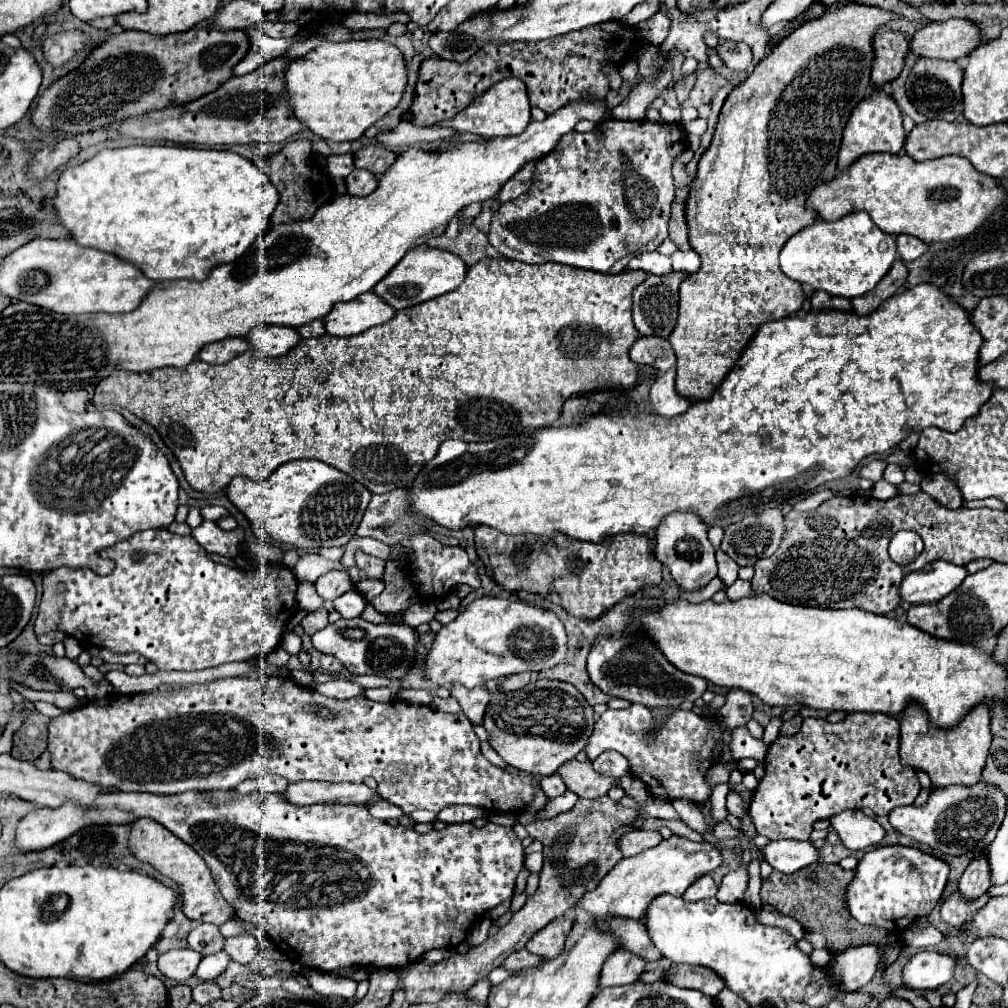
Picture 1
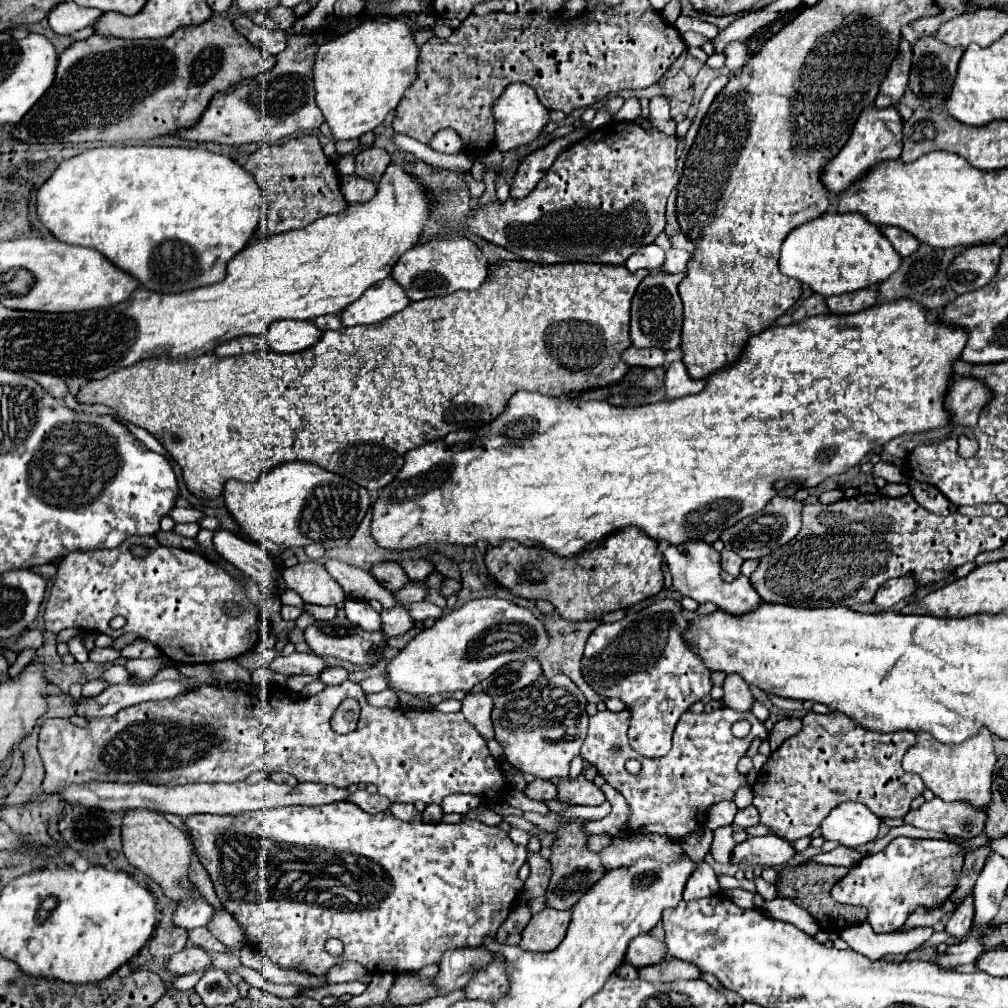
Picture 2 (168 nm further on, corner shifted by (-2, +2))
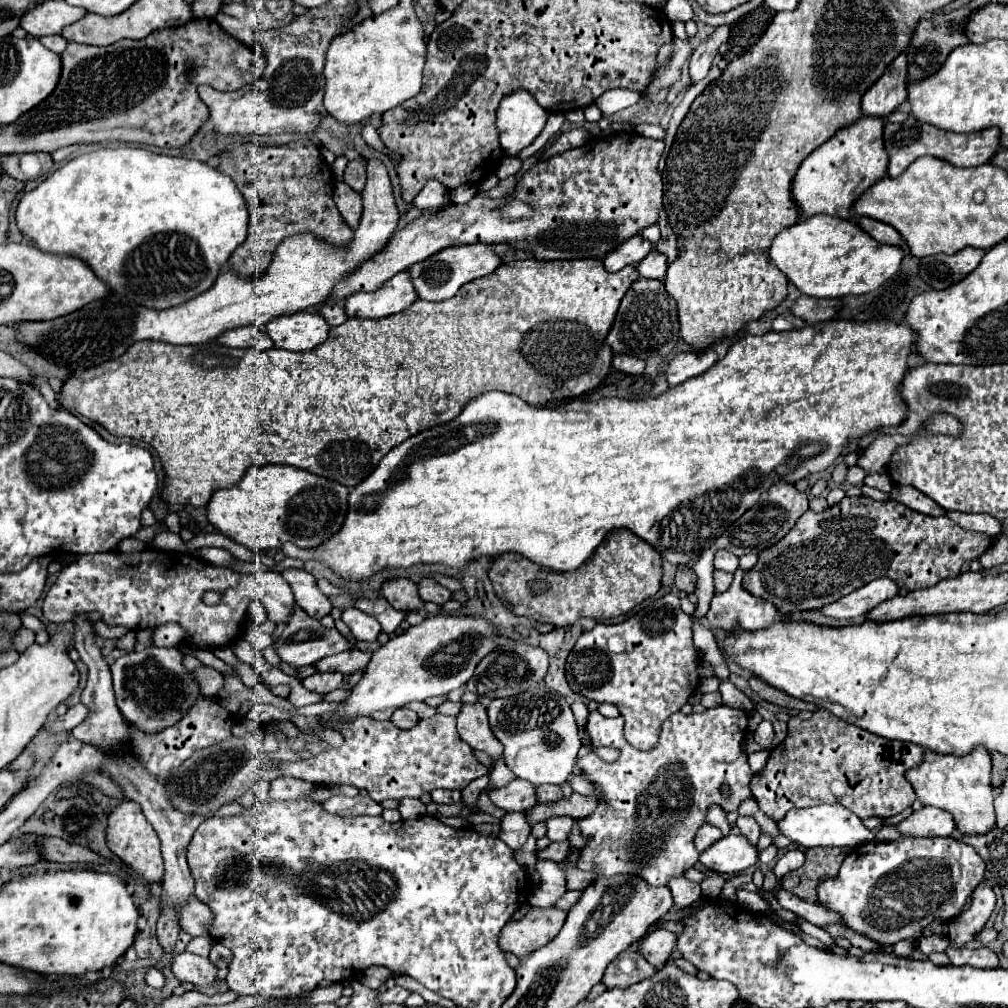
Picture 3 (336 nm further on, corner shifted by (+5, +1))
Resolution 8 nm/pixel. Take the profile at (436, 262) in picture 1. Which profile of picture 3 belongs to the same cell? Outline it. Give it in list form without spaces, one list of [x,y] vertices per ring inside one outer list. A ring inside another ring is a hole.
[[[475,243],[475,245],[447,247],[447,249],[431,255],[431,257],[415,263],[413,267],[407,269],[407,273],[411,277],[411,283],[413,283],[415,293],[417,293],[419,299],[443,301],[443,299],[451,299],[465,283],[493,273],[499,263],[501,263],[501,259],[493,253],[491,245]]]

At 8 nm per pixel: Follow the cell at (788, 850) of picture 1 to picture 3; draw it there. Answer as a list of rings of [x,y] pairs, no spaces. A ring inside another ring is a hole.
[[[727,835],[709,847],[699,861],[717,873],[741,873],[759,861],[759,849],[743,835]]]

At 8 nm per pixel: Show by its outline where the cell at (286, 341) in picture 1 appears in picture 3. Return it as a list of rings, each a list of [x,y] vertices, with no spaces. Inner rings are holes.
[[[301,311],[297,315],[283,315],[267,323],[267,335],[277,349],[309,351],[327,339],[329,325],[321,315],[313,311]]]

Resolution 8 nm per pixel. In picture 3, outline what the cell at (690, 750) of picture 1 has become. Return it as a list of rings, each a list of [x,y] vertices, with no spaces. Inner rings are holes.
[[[719,705],[719,707],[715,707],[715,709],[705,709],[703,713],[691,713],[691,715],[675,713],[675,715],[669,717],[669,721],[663,723],[661,741],[659,741],[659,745],[657,745],[657,759],[653,759],[653,751],[637,751],[637,749],[633,749],[633,747],[625,741],[625,737],[623,737],[623,719],[621,719],[621,717],[617,717],[617,719],[607,719],[607,717],[603,717],[599,711],[589,713],[585,729],[587,729],[587,735],[589,735],[589,739],[591,739],[593,749],[597,749],[597,747],[615,747],[615,749],[621,751],[621,755],[619,755],[617,763],[613,763],[613,765],[603,763],[601,759],[597,759],[595,751],[591,751],[589,755],[585,755],[585,757],[579,759],[581,775],[583,775],[585,779],[589,779],[593,785],[601,787],[601,791],[603,791],[603,795],[605,795],[605,801],[599,801],[599,807],[597,807],[597,811],[595,811],[593,815],[589,815],[589,817],[585,817],[585,819],[579,821],[579,829],[581,829],[581,833],[583,833],[585,837],[589,837],[589,843],[587,843],[585,849],[581,851],[581,857],[579,857],[579,861],[577,861],[577,867],[579,867],[579,869],[597,869],[599,875],[605,875],[605,877],[615,875],[615,873],[633,873],[633,875],[645,879],[647,883],[651,883],[651,885],[655,885],[655,887],[657,887],[657,885],[667,885],[669,879],[673,879],[673,877],[677,877],[677,875],[683,875],[683,871],[685,871],[687,867],[693,867],[693,865],[699,861],[699,851],[697,851],[695,845],[693,845],[693,837],[695,837],[695,833],[699,831],[699,827],[703,825],[707,809],[709,809],[713,803],[717,803],[717,805],[721,805],[727,813],[729,813],[729,811],[737,811],[737,807],[741,805],[741,801],[745,801],[745,799],[751,797],[749,781],[751,781],[753,773],[751,773],[751,769],[749,769],[749,765],[747,765],[747,755],[743,753],[745,727],[747,727],[747,715],[745,715],[745,711],[741,711],[741,709],[731,709],[731,707],[727,707],[727,705]]]

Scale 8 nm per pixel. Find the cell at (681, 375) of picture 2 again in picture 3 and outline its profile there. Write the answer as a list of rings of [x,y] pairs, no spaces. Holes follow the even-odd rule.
[[[707,349],[707,351],[701,351],[701,353],[695,353],[695,351],[677,353],[669,361],[669,367],[665,371],[669,387],[681,385],[687,379],[703,375],[715,361],[717,361],[717,353],[713,349]]]

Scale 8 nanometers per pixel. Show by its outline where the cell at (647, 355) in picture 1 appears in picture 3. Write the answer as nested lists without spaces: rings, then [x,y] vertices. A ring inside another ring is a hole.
[[[615,355],[613,357],[613,367],[617,371],[623,371],[623,373],[629,373],[629,375],[637,375],[645,369],[645,361],[641,359],[635,359],[631,355]]]

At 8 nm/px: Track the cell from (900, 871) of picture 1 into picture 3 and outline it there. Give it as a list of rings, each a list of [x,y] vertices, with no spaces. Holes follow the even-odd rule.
[[[933,837],[933,839],[907,839],[897,841],[873,841],[869,845],[855,847],[843,861],[839,875],[835,879],[823,881],[817,889],[819,903],[827,909],[841,913],[843,923],[853,931],[859,931],[883,947],[895,945],[901,939],[919,939],[921,931],[935,919],[951,921],[957,917],[969,899],[977,883],[983,881],[985,863],[979,859],[973,847],[953,839],[953,837]]]

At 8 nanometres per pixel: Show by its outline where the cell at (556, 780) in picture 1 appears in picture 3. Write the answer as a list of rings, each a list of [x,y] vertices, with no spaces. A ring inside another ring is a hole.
[[[515,779],[501,789],[489,791],[489,797],[497,807],[505,811],[529,811],[531,807],[537,805],[535,785],[523,779]]]

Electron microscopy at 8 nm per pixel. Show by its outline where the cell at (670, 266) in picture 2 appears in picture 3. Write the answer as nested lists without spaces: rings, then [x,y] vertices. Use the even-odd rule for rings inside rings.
[[[651,251],[639,265],[637,265],[637,271],[639,275],[647,277],[647,279],[665,279],[665,273],[667,273],[667,255],[659,253],[659,251]]]

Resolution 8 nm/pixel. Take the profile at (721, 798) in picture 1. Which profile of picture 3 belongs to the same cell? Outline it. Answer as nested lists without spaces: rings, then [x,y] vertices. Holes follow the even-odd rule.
[[[715,805],[715,807],[711,807],[711,809],[707,811],[705,821],[707,821],[709,825],[717,825],[725,835],[729,835],[731,825],[729,825],[729,821],[727,821],[727,813],[725,813],[719,805]]]

